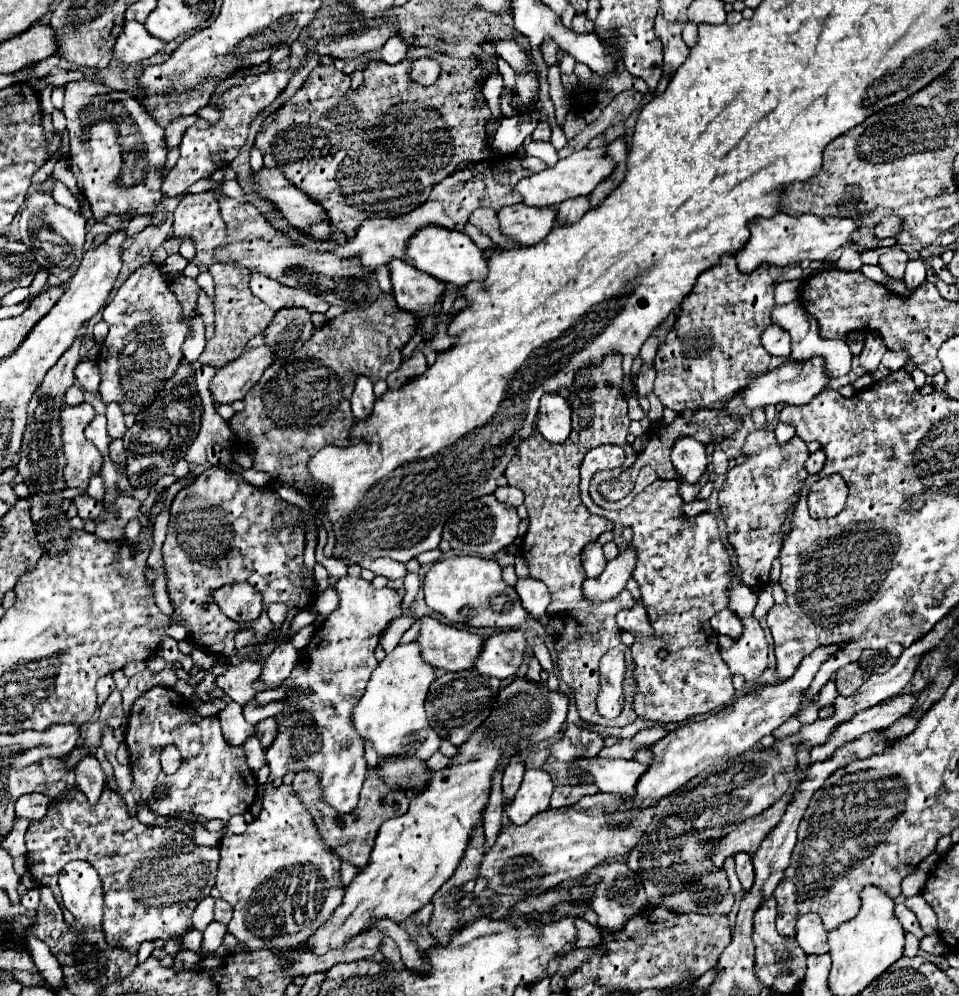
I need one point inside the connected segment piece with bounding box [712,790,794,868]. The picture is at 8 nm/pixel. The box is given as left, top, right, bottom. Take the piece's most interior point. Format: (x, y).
(746, 837)

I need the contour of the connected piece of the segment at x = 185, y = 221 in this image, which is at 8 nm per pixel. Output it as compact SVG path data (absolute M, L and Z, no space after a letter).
M208 190L208 192L202 192L202 194L186 194L176 212L174 212L174 236L178 238L194 238L196 240L196 260L198 262L204 262L208 266L216 264L214 256L212 256L212 250L226 244L228 240L226 238L226 224L220 216L220 210L218 210L218 198L216 198L216 192L214 190Z

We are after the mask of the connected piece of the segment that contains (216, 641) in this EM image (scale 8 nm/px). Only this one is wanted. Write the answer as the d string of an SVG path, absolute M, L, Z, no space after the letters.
M227 467L214 468L214 474L206 476L200 474L194 478L194 482L186 488L182 488L174 502L172 502L172 518L168 524L168 536L162 546L166 570L168 570L168 594L174 606L174 620L186 620L190 636L196 638L196 646L208 648L214 654L224 654L232 660L232 664L238 664L250 650L244 650L242 656L234 658L234 632L240 628L238 622L230 620L222 612L202 612L200 606L204 602L212 602L212 590L222 588L226 584L234 582L248 582L254 584L254 588L262 594L262 604L268 608L272 602L282 602L288 606L288 614L284 624L280 626L282 632L290 630L290 620L294 618L296 612L310 608L316 598L316 584L312 570L306 570L302 564L302 552L304 552L304 532L298 532L296 528L286 528L282 532L274 534L272 528L272 518L278 512L286 514L286 524L292 520L300 520L300 508L292 506L292 516L290 516L290 502L284 502L274 490L270 488L258 488L249 483L242 482L238 474L228 472Z

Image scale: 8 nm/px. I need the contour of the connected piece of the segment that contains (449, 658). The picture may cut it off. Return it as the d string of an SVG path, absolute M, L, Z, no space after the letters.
M422 616L418 622L420 632L416 636L416 644L428 664L450 672L472 668L484 640L482 636L446 626L432 616Z

